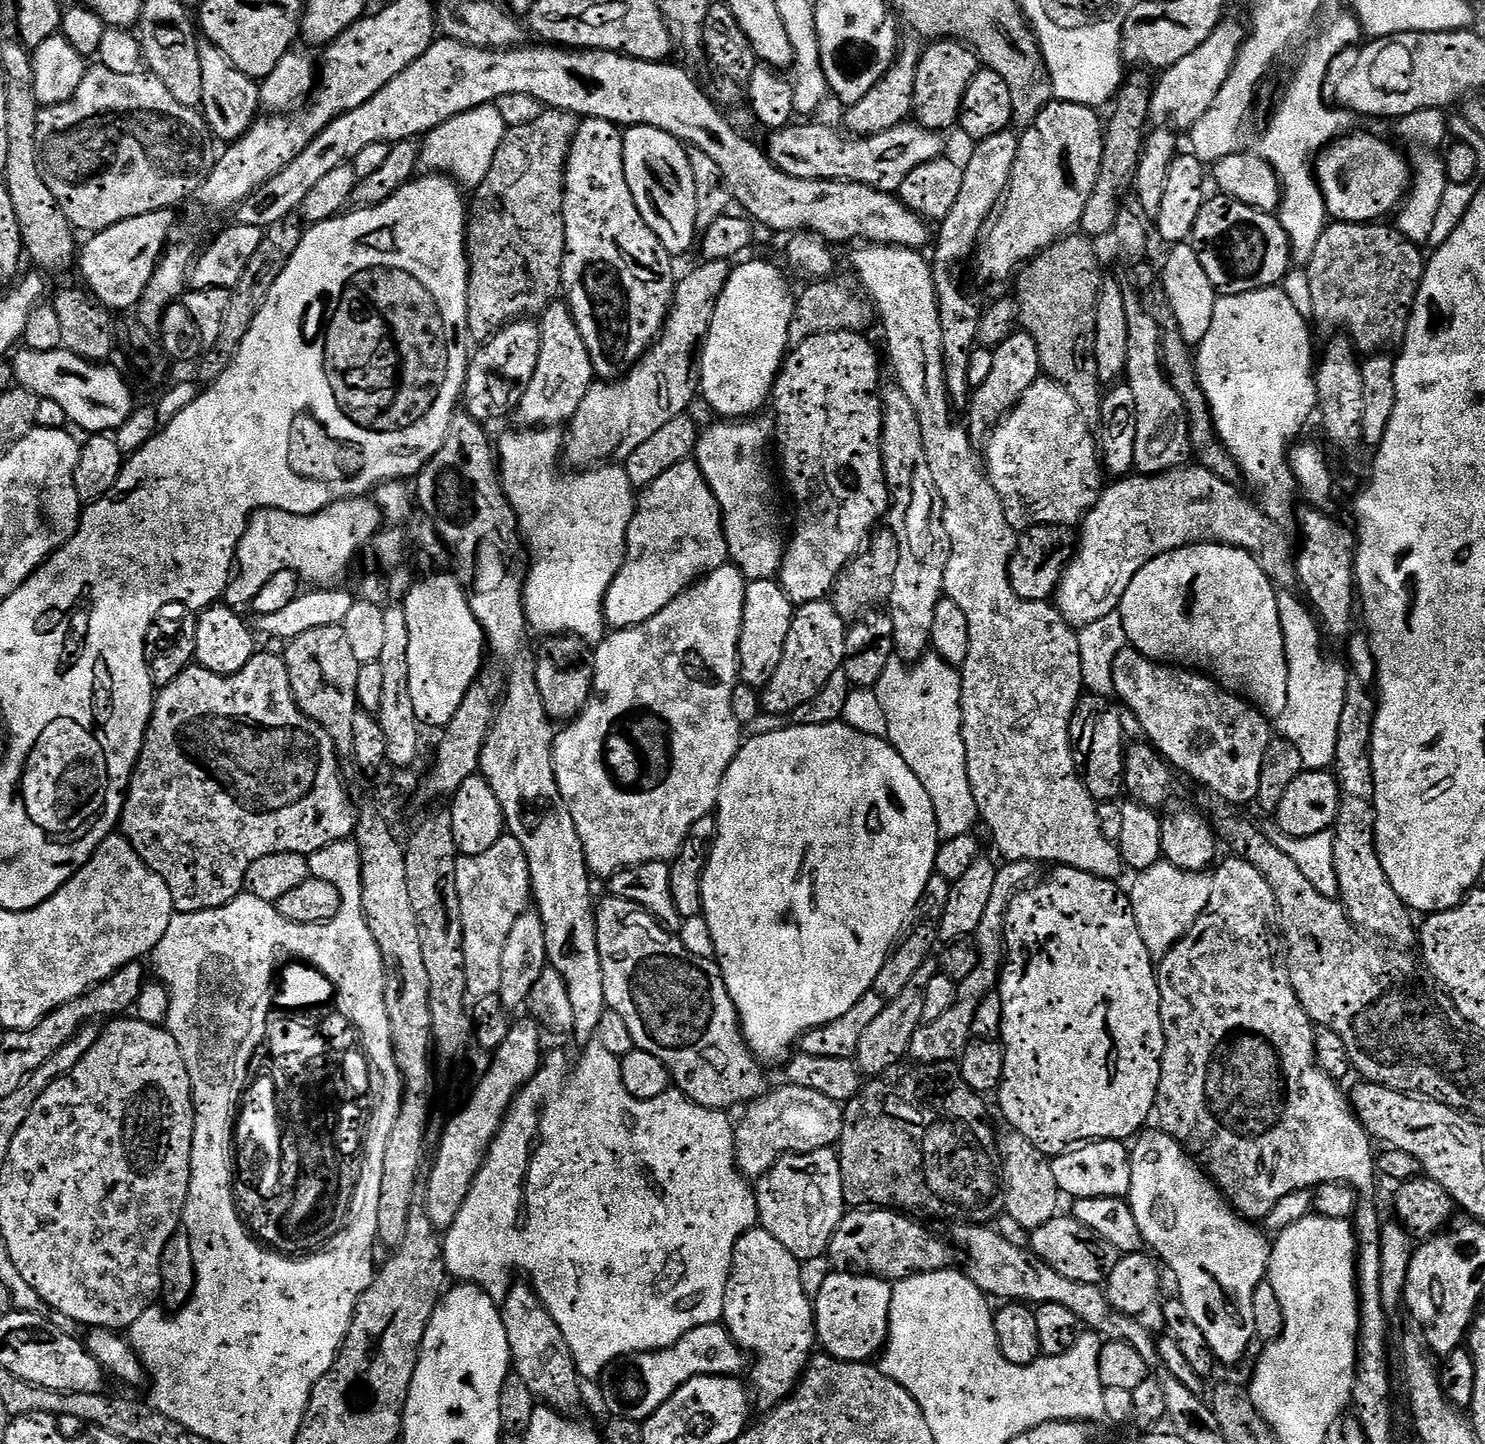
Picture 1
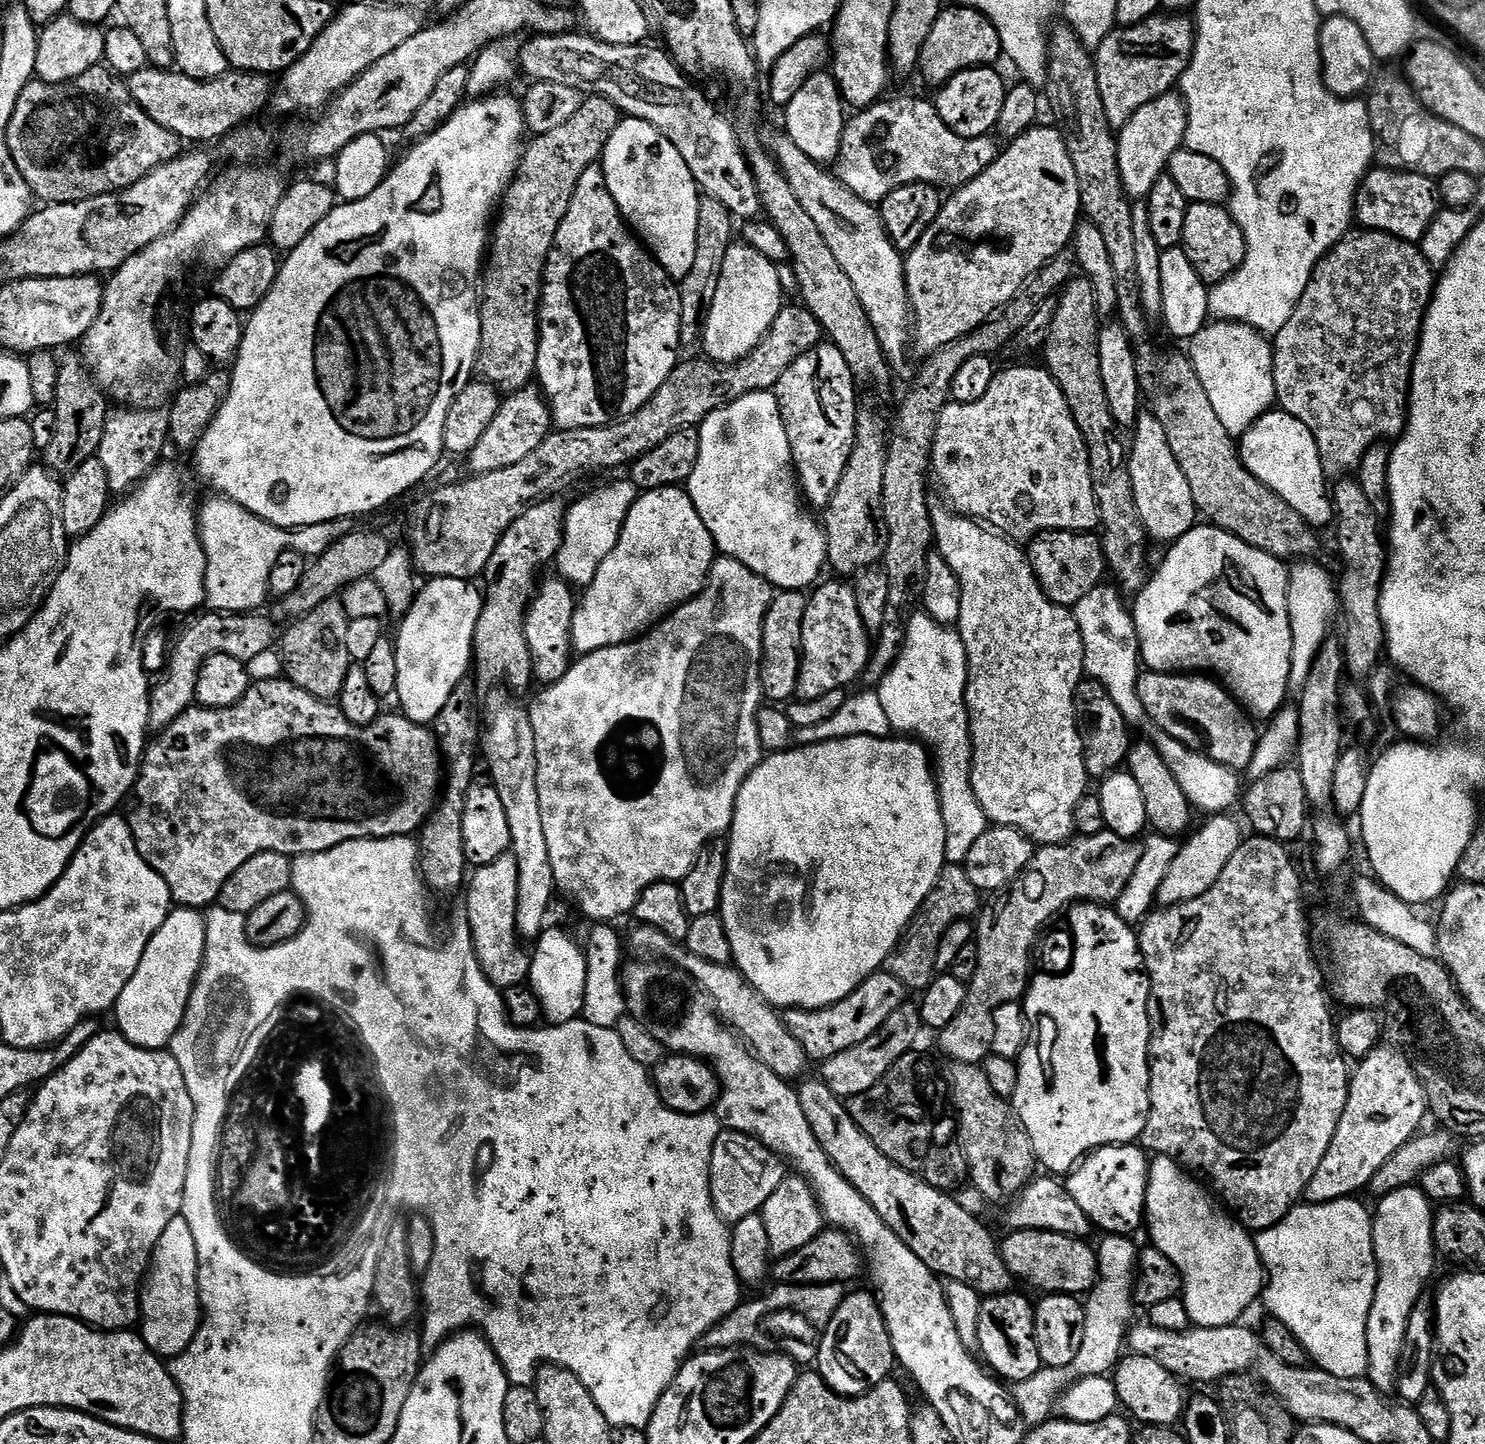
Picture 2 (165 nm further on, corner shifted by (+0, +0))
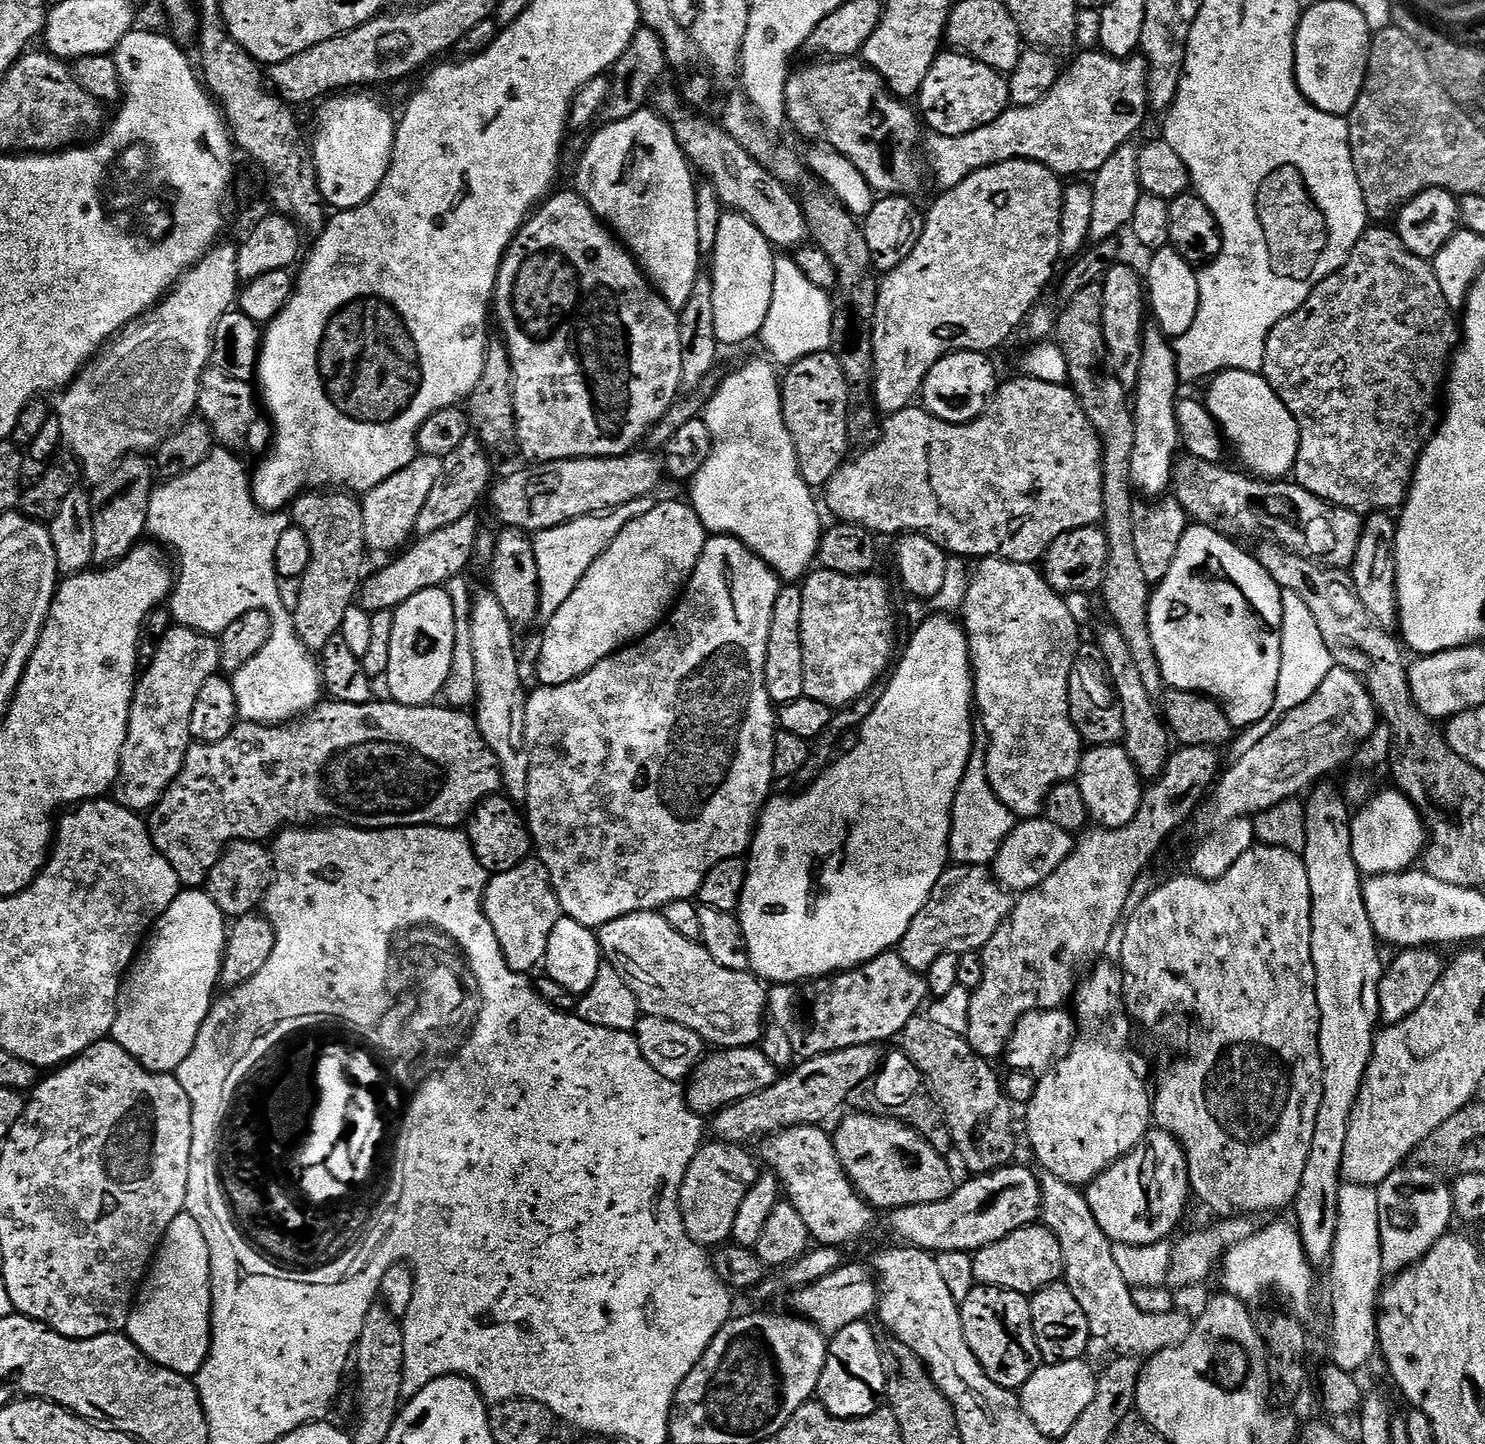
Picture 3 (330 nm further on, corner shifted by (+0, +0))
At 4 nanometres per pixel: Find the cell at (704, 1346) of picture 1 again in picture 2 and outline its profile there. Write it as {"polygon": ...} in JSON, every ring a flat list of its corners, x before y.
{"polygon":[[776,1284,773,1292,757,1300,745,1299,722,1322,718,1322,704,1335,705,1349,754,1348,758,1352,779,1352,795,1360,797,1365,808,1366,820,1353,819,1339,808,1340,808,1324,817,1330,828,1327,830,1318,844,1300,843,1284]]}

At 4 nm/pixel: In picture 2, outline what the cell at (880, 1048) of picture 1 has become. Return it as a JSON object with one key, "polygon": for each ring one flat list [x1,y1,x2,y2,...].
{"polygon":[[905,1002,901,1008,894,1010,894,1014,890,1014,890,1018,886,1018,886,1022,882,1022,878,1031,866,1038,866,1042,858,1042,858,1046,850,1046,850,1050,842,1050,842,1054,834,1054,834,1058,823,1061,819,1065,819,1079,841,1098,866,1094,866,1090,879,1082,890,1066,898,1062,898,1058,917,1047,916,1039,920,1036,920,1030,922,1023,919,1007,915,1003]]}

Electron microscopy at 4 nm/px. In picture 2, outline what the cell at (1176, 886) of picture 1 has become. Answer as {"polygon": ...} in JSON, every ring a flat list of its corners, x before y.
{"polygon":[[1212,814,1207,819,1208,821,1188,841,1185,839,1181,843,1178,858,1170,862,1170,870,1166,870,1160,888,1156,892,1157,905,1171,906,1190,902,1206,894,1206,890,1210,890,1214,882,1218,882,1222,870,1226,870,1226,862,1234,858,1234,852,1238,850,1242,839,1241,821,1239,819,1236,821,1232,814]]}

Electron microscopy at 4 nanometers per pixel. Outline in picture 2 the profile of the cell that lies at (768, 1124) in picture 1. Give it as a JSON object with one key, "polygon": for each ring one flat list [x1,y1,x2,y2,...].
{"polygon":[[721,1131,710,1158,710,1194,714,1210,729,1226,742,1222,742,1218,763,1213,766,1198,782,1186,785,1175,785,1161,762,1142,741,1132]]}

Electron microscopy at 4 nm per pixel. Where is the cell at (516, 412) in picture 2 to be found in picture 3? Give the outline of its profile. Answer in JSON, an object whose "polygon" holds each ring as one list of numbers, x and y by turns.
{"polygon":[[469,434,462,442,462,446,458,446,458,450,443,457,442,474,438,474,438,482,434,482,434,490,430,490,430,498,426,498,426,506,422,506,422,514,418,514,415,530,417,537,429,536,436,530,454,526,458,518,473,515,472,507,483,496,485,499,490,481,493,479,492,464,488,461,488,456,490,457,489,449,485,448,475,435]]}

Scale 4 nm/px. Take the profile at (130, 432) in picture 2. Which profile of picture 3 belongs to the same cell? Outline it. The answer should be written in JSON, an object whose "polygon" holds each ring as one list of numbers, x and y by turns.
{"polygon":[[143,455,125,456,103,480,97,492,91,493,94,518,94,561,107,566,124,560,126,554,145,539,148,530,148,511,154,487,154,468]]}

